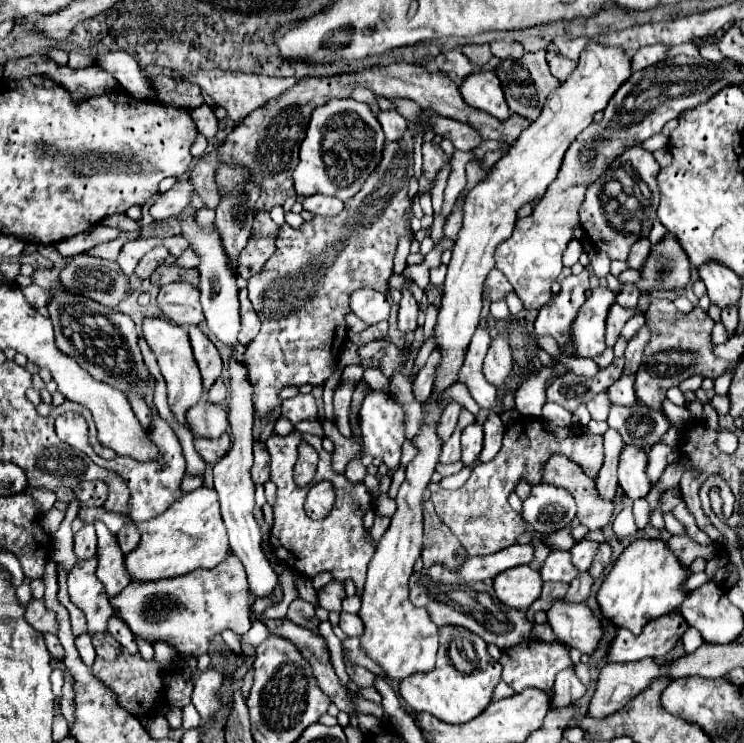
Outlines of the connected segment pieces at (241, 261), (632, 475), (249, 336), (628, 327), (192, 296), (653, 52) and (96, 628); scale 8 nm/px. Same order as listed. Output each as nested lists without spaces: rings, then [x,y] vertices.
[[[258,211],[254,217],[254,227],[248,239],[248,245],[238,255],[238,275],[242,279],[250,279],[256,275],[264,263],[274,253],[278,225],[270,219],[268,211]]]
[[[626,445],[620,457],[618,481],[632,501],[644,499],[652,489],[652,481],[646,475],[646,467],[648,467],[648,453],[634,445]]]
[[[246,289],[240,291],[240,317],[242,317],[242,331],[238,335],[238,341],[242,345],[248,345],[260,331],[260,319],[256,315],[256,311],[252,309]]]
[[[638,315],[638,317],[634,317],[634,319],[630,319],[626,325],[624,325],[624,329],[622,329],[622,335],[624,335],[624,339],[626,341],[630,341],[640,329],[642,329],[642,325],[644,325],[646,321],[644,321],[644,315]]]
[[[184,281],[162,285],[156,301],[162,315],[170,319],[174,325],[188,327],[188,325],[200,325],[204,321],[198,301],[198,289],[186,285]]]
[[[650,45],[650,47],[638,49],[638,53],[632,59],[632,71],[640,71],[644,67],[664,61],[666,53],[668,53],[668,45]]]
[[[98,559],[78,561],[68,575],[68,593],[72,603],[84,611],[88,621],[88,633],[104,633],[106,623],[112,615],[112,605],[108,601],[102,583],[96,577]]]

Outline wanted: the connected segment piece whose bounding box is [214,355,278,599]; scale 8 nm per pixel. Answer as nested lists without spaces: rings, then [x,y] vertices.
[[[230,355],[228,359],[228,377],[230,377],[230,395],[228,395],[228,423],[232,431],[232,447],[222,461],[214,465],[214,489],[220,499],[220,509],[222,509],[222,519],[228,529],[230,537],[230,547],[246,567],[248,575],[248,585],[250,591],[260,599],[260,597],[272,597],[278,585],[278,575],[270,567],[270,561],[266,559],[260,543],[262,543],[262,533],[258,523],[254,521],[252,509],[254,509],[254,483],[250,479],[250,467],[252,467],[252,423],[254,423],[254,405],[252,405],[252,385],[248,381],[248,371],[242,365],[240,359]]]

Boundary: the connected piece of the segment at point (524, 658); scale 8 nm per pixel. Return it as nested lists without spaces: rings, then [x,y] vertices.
[[[528,639],[522,641],[510,649],[502,651],[502,657],[498,659],[500,665],[504,667],[504,681],[516,691],[524,691],[528,687],[538,687],[538,689],[552,689],[554,685],[554,677],[560,669],[566,667],[574,667],[574,663],[568,657],[568,651],[564,645],[560,643],[544,643],[544,641],[536,641],[536,639]]]

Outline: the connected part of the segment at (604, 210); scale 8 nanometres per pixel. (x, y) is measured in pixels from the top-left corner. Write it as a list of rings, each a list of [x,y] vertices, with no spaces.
[[[636,145],[612,161],[608,169],[592,185],[588,185],[584,203],[580,207],[580,223],[592,245],[598,251],[604,251],[610,259],[626,261],[630,247],[650,233],[660,203],[656,185],[658,169],[660,167],[652,153]]]

